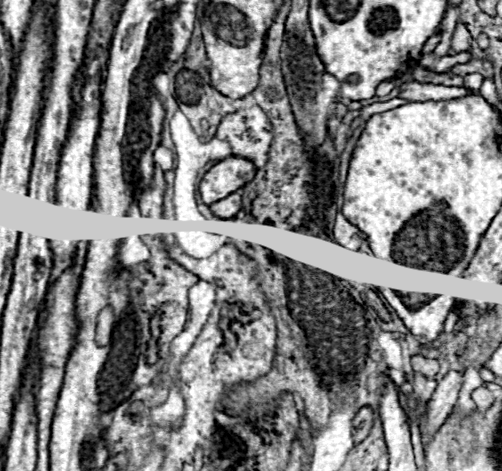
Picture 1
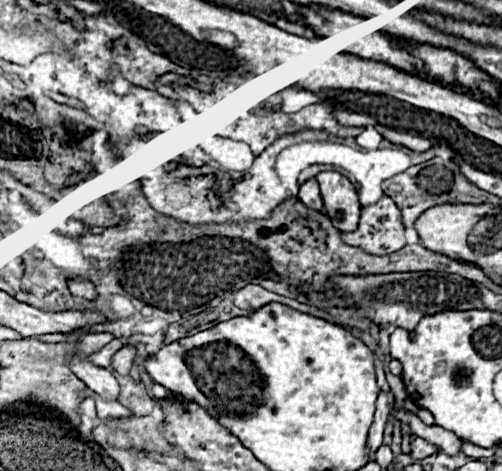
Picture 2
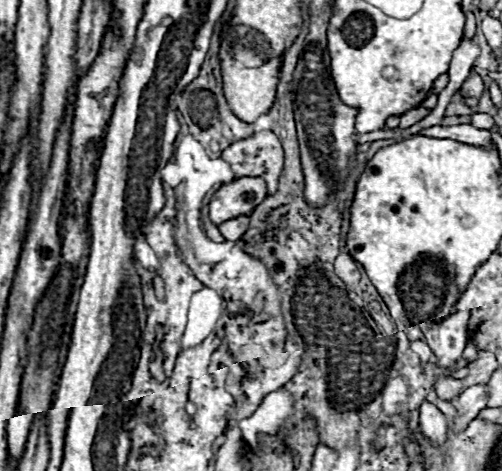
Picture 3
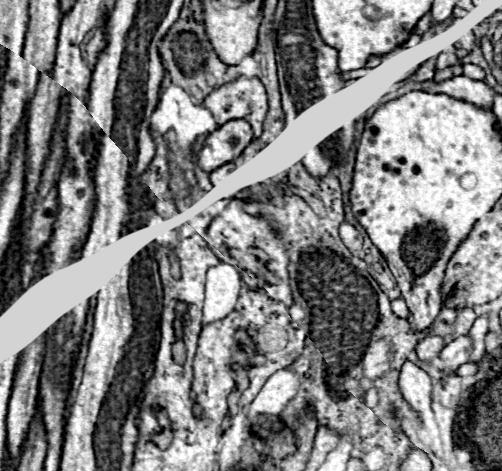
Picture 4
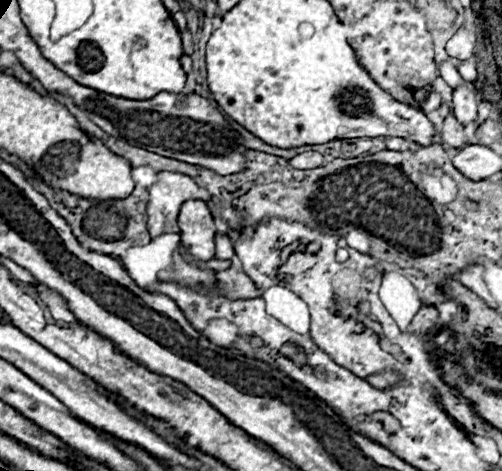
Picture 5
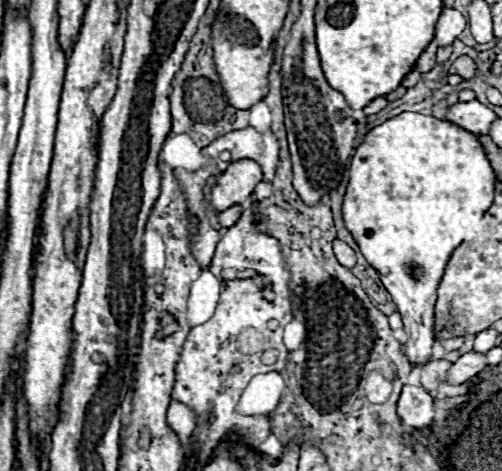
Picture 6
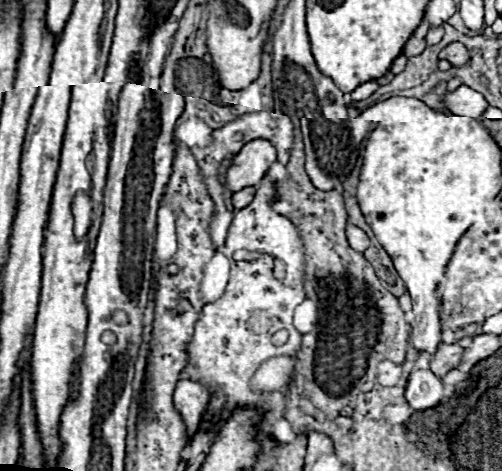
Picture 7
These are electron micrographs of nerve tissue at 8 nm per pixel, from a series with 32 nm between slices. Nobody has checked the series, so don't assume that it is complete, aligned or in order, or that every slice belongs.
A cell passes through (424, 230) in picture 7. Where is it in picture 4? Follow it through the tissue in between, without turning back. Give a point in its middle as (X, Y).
(427, 171)

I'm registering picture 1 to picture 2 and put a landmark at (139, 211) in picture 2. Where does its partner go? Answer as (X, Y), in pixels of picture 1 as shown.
(276, 385)

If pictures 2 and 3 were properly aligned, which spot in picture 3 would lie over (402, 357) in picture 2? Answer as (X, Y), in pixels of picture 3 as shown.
(382, 115)

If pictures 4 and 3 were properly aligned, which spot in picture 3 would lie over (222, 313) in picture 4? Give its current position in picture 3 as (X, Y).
(202, 335)

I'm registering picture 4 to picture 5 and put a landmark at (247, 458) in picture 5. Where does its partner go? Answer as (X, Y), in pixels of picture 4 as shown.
(72, 320)

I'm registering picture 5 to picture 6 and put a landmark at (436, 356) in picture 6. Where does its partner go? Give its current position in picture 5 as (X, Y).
(440, 122)

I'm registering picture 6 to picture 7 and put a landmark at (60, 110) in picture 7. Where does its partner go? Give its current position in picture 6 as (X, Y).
(46, 132)

